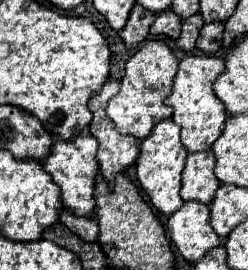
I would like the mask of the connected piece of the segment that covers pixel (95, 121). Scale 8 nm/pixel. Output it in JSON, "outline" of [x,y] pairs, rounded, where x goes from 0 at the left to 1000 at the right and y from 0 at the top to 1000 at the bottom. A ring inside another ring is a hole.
{"outline":[[[435,289],[395,348],[355,370],[355,400],[371,415],[371,452],[355,467],[363,496],[395,519],[395,607],[403,644],[460,674],[460,652],[508,630],[556,585],[556,519],[524,496],[476,489],[460,452],[427,430],[427,378],[476,341],[484,296]]]}

